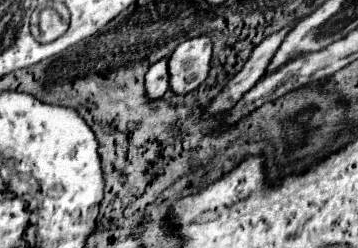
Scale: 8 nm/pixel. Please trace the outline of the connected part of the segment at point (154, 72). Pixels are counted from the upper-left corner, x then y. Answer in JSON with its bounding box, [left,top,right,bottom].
[145,56,169,100]

